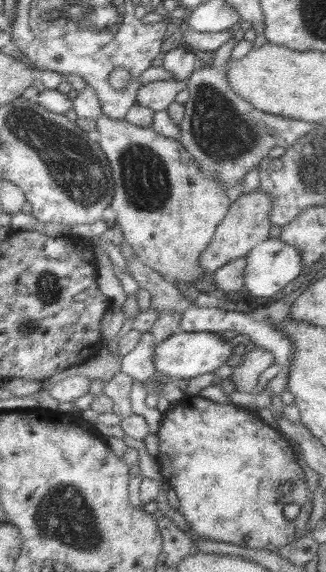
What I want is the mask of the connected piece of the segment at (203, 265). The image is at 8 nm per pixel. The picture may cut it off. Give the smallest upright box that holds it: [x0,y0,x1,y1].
[199,189,272,272]

